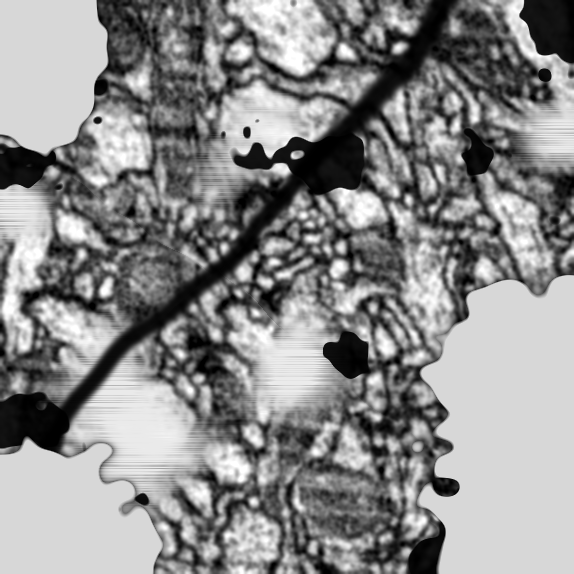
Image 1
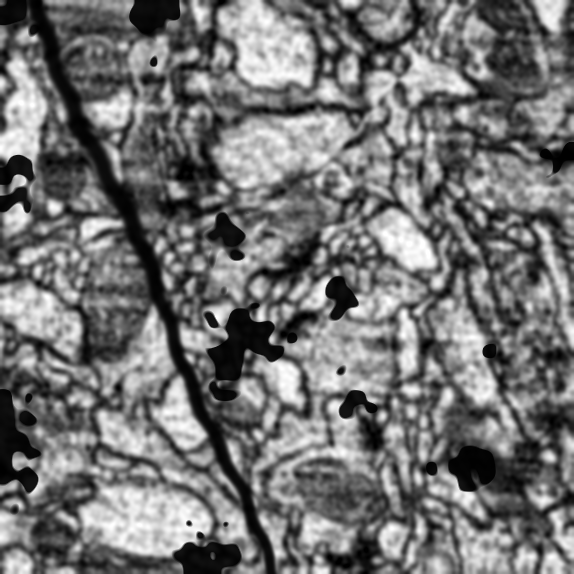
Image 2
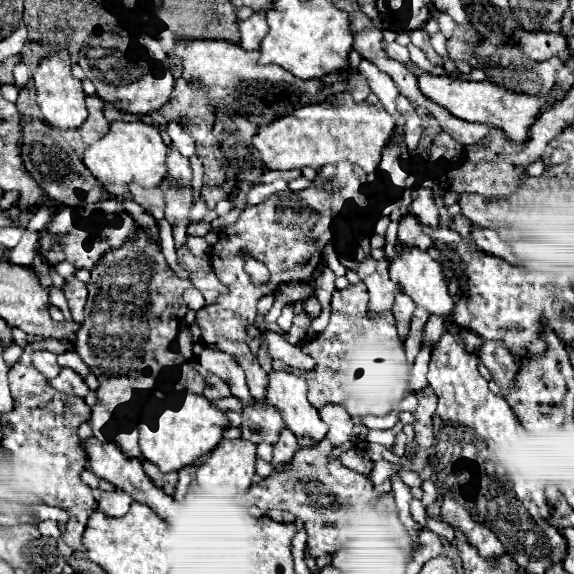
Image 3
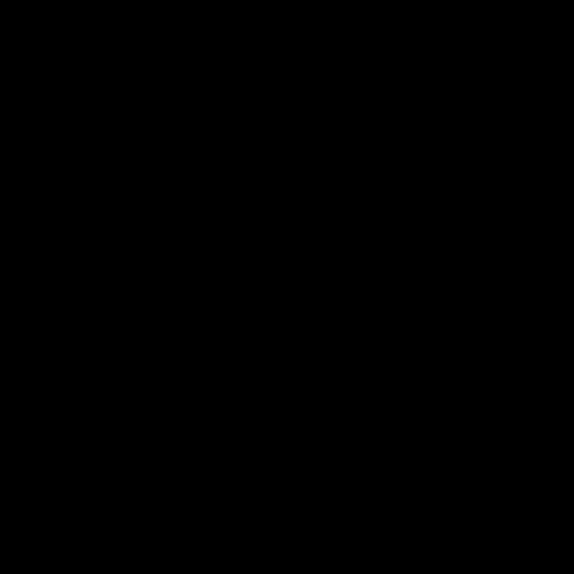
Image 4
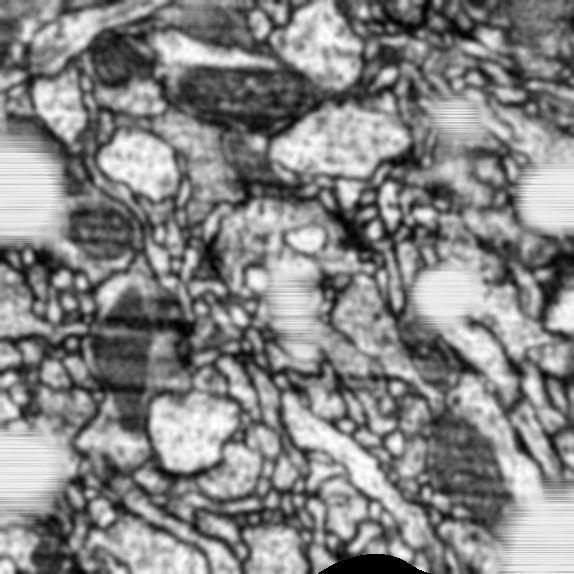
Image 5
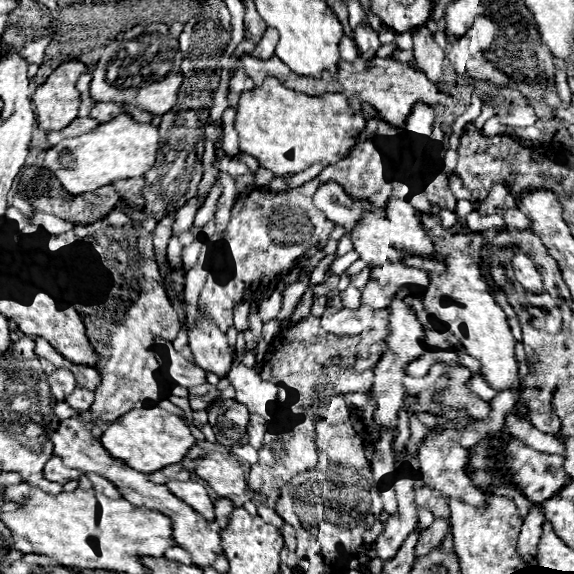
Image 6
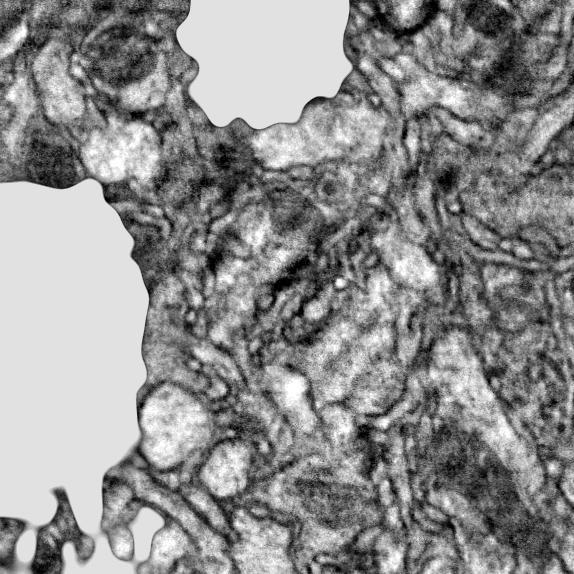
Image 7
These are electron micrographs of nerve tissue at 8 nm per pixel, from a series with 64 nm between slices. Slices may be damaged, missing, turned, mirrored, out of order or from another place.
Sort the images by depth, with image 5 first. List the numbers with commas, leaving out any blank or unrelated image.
5, 3, 7, 2, 6, 1

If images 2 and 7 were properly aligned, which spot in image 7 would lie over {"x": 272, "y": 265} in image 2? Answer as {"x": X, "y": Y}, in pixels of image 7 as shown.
{"x": 276, "y": 272}

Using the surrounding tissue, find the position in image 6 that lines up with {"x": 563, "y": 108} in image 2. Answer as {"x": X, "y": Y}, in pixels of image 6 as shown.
{"x": 561, "y": 99}

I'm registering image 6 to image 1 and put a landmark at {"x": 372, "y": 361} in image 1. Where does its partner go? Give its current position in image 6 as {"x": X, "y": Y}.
{"x": 386, "y": 349}

